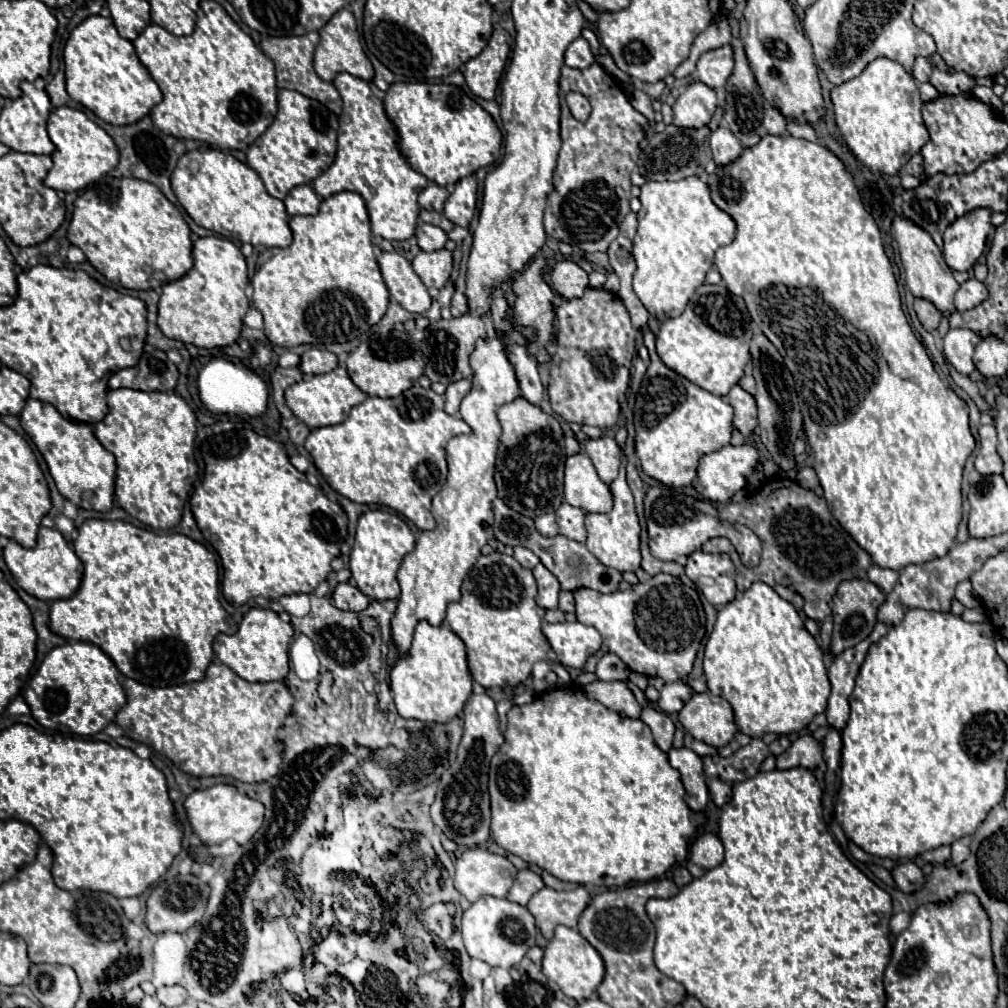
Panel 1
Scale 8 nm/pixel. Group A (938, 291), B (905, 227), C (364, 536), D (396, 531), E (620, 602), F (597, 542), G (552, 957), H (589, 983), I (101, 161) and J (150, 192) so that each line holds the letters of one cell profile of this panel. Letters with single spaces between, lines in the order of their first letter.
A B
C D
E
F
G H
I
J

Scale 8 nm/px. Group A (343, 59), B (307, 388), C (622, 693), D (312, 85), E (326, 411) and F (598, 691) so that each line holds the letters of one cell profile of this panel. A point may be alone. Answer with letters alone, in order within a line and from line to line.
A
B E
C F
D

